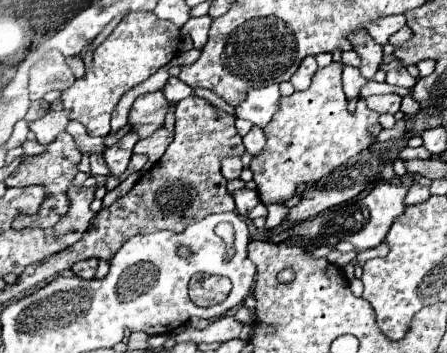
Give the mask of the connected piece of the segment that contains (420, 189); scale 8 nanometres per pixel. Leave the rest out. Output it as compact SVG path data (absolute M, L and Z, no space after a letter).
M413 184L405 196L405 204L419 204L423 200L429 198L429 188L427 186L419 186L419 184Z

